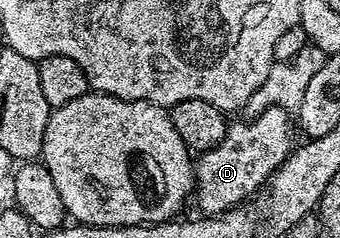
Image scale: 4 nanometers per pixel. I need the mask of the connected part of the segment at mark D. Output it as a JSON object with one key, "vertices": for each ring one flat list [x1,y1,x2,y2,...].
{"vertices":[[280,107,268,108,256,118,241,118,241,123,229,122,226,137,218,141,214,149,203,152,194,163,194,199,200,202,200,207,205,216,220,215,229,211,236,204,243,204,252,194,251,191,267,183,274,172,283,165,288,155,294,150,292,143,292,129,294,119,287,110]]}

